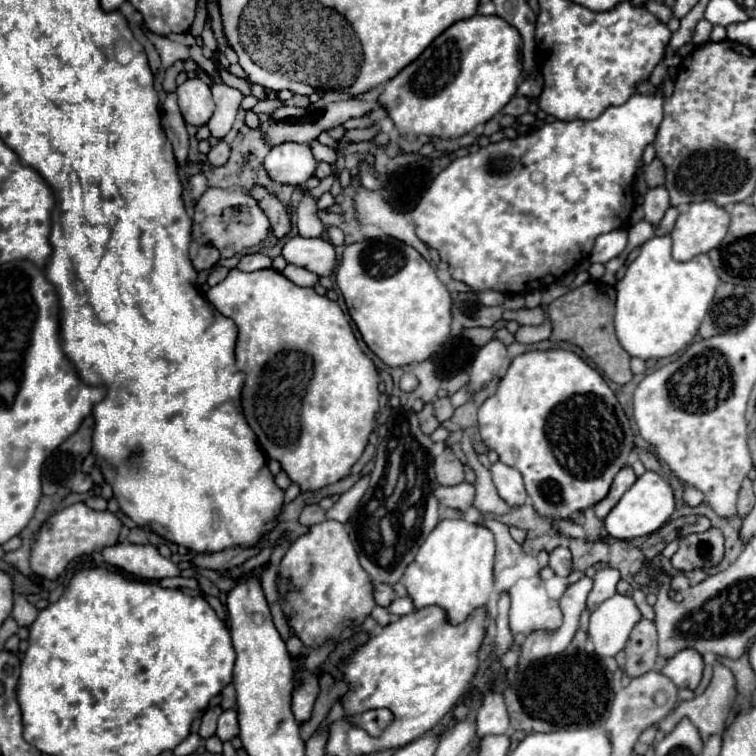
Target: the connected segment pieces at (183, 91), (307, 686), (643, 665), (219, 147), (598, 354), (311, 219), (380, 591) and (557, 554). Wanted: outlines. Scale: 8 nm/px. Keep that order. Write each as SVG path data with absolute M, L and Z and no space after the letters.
M187 79L183 85L177 87L179 97L179 109L183 113L183 119L191 125L205 125L213 115L213 99L211 89L201 79Z
M301 673L299 677L303 679L303 683L293 693L291 711L293 711L293 715L295 715L295 719L299 723L307 723L311 719L313 703L315 703L315 699L319 695L319 681L317 681L315 673Z
M641 617L641 621L633 627L629 635L625 653L627 653L627 663L623 671L629 679L655 669L659 653L657 653L657 629L653 621Z
M221 139L215 147L211 147L211 151L207 153L207 159L211 165L225 165L229 159L229 145Z
M589 281L561 295L559 299L555 299L545 309L545 315L549 317L551 327L553 327L553 333L549 339L553 343L567 341L579 347L609 381L619 383L619 385L629 383L633 379L633 373L629 369L629 353L617 341L615 327L613 327L613 315L585 315L585 309L587 313L615 313L615 289L601 281Z
M303 189L303 197L295 213L297 213L297 227L299 227L301 237L321 237L325 233L325 227L317 217L315 197L309 195L307 189Z
M373 583L373 585L375 585L375 603L381 607L389 607L389 603L395 599L393 587L385 583Z
M557 547L549 553L549 567L561 575L567 577L571 573L571 551L567 547Z

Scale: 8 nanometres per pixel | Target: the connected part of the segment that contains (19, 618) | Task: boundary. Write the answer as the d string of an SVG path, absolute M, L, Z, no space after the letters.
M23 595L21 597L17 597L15 599L15 605L13 605L13 619L17 621L17 625L19 627L27 627L27 625L31 625L33 621L35 621L35 617L37 617L37 607L35 605L31 605Z

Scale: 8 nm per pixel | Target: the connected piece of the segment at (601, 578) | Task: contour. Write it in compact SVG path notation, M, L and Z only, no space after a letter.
M611 567L597 569L593 573L593 589L591 589L589 599L587 599L587 609L593 611L593 609L597 609L597 605L601 605L601 601L613 597L617 581L619 581L617 569L611 569Z

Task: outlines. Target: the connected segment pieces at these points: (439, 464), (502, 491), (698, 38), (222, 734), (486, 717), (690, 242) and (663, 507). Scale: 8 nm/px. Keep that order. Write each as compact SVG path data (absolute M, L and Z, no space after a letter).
M445 449L435 457L435 479L439 485L457 485L463 483L463 463L453 455L451 449Z
M497 461L497 463L491 465L491 475L493 475L493 483L495 483L499 495L511 507L517 507L517 505L525 503L527 491L525 491L525 485L523 485L523 477L517 469Z
M701 19L701 21L697 23L695 33L693 33L693 43L695 43L695 45L707 43L707 41L709 41L709 35L711 35L711 29L713 29L713 25L711 25L707 19Z
M227 709L223 711L223 715L219 717L219 725L217 725L217 737L221 741L229 741L239 733L239 723L237 723L237 709Z
M489 691L483 699L483 705L477 711L477 735L489 733L507 733L509 731L509 713L501 693Z
M713 201L691 203L689 209L677 217L671 231L673 257L677 261L689 261L717 247L729 229L729 219L729 213Z
M645 471L633 487L619 499L619 503L605 517L605 529L615 539L635 539L641 535L651 535L661 525L665 525L675 509L675 493L669 481L655 471Z

